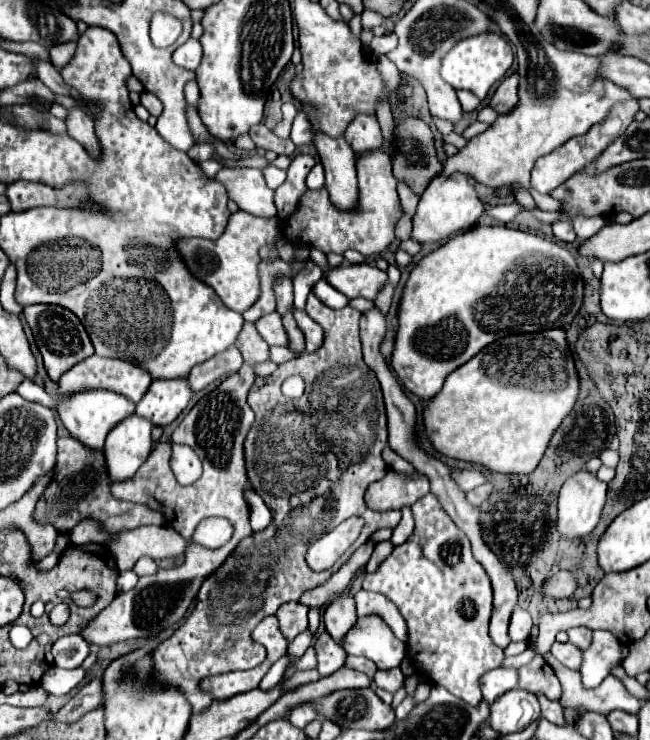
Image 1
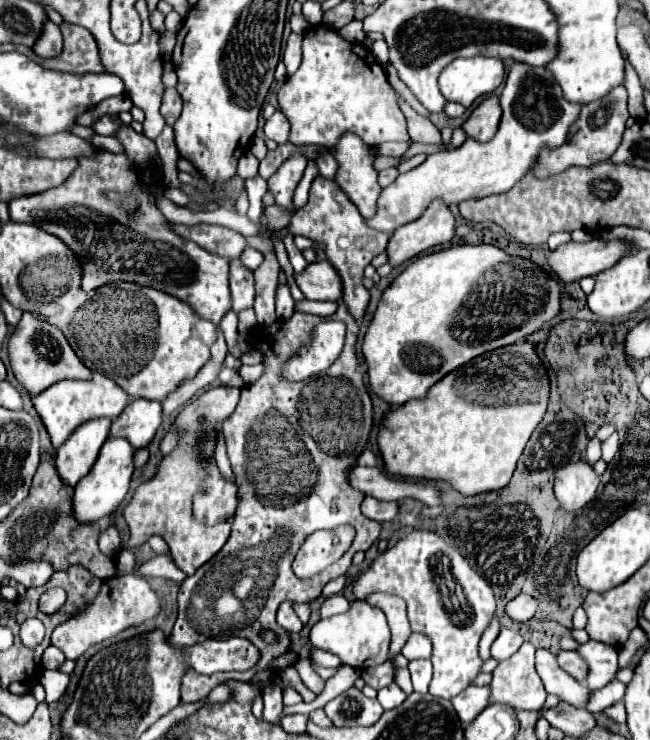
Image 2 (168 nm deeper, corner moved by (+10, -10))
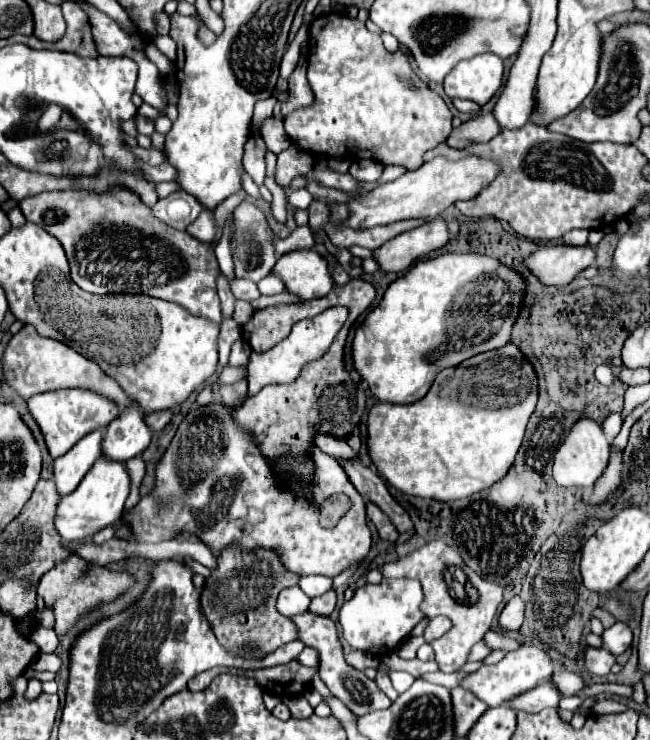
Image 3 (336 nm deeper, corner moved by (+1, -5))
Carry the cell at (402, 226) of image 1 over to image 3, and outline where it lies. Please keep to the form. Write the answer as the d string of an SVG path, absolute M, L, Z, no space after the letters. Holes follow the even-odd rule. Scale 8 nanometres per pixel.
M469 154L461 160L449 160L445 156L437 156L417 170L409 170L403 176L399 176L393 182L379 184L371 192L363 194L363 198L349 200L351 216L345 222L345 226L351 228L373 228L383 224L393 224L399 220L411 220L411 218L423 218L431 220L439 216L443 210L453 206L457 200L469 200L475 198L479 192L491 186L491 182L501 174L501 162L489 156L477 156Z

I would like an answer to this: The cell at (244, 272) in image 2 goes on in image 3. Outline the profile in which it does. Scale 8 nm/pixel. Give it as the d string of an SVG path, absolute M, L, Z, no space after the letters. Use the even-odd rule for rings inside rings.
M241 202L237 208L235 208L235 234L233 234L233 240L231 240L231 250L233 250L233 262L235 262L235 276L237 278L247 278L247 280L253 280L253 282L259 282L261 278L265 278L277 258L275 258L275 252L273 252L273 234L265 222L265 214L253 204L253 202Z

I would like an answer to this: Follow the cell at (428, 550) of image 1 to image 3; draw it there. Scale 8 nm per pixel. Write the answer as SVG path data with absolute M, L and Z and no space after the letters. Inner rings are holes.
M431 540L417 550L399 556L391 562L385 562L381 568L383 578L413 578L421 582L423 588L423 602L421 602L421 612L427 618L433 616L447 616L453 626L447 634L437 638L431 646L435 650L435 662L439 664L439 670L445 674L459 672L469 658L471 648L483 640L483 636L489 632L499 604L503 600L503 588L491 580L479 578L475 570L471 570L461 554L455 550L455 546L447 544L445 540Z

